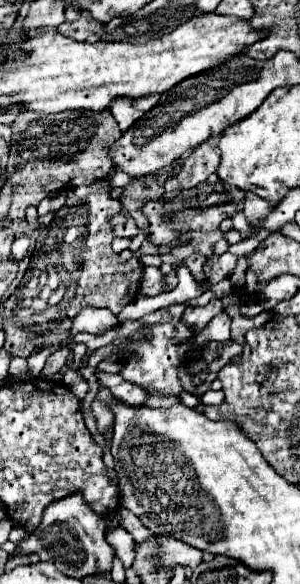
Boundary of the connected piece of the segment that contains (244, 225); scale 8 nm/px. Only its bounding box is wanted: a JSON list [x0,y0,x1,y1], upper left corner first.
[232,211,254,239]

